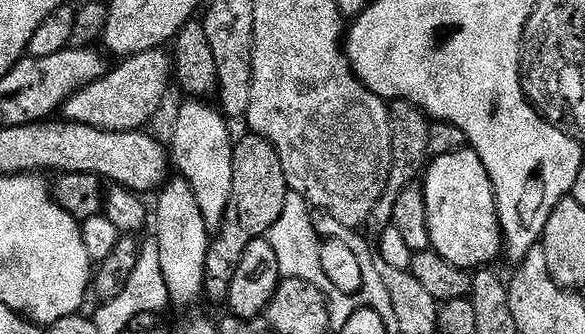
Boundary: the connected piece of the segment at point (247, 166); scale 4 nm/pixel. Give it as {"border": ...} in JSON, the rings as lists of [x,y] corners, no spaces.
{"border":[[[246,133],[242,140],[239,138],[234,144],[234,198],[206,255],[204,295],[207,300],[222,304],[229,300],[232,277],[236,277],[236,269],[240,269],[240,261],[244,261],[244,249],[248,249],[252,241],[269,236],[272,225],[276,225],[280,213],[284,213],[287,194],[286,174],[278,150],[263,135]]]}

